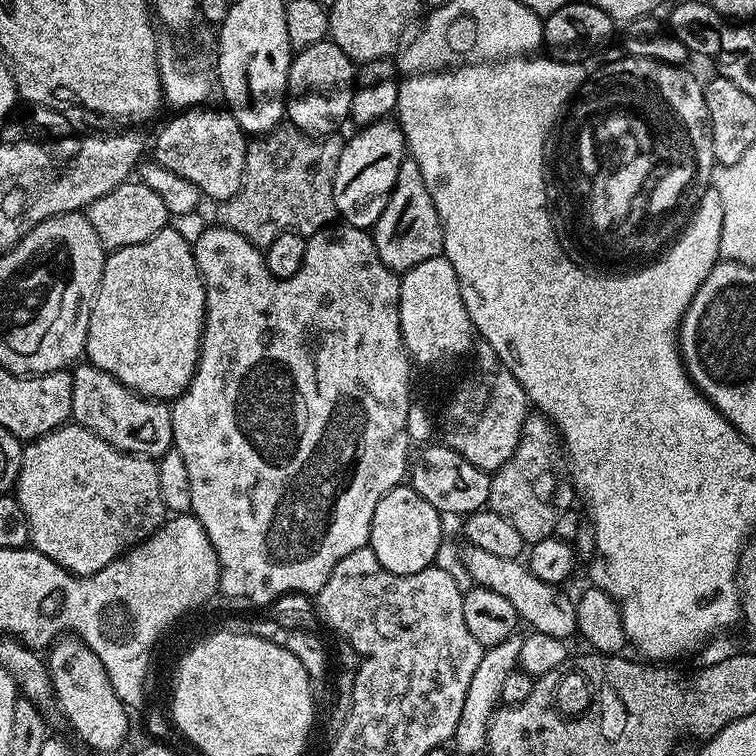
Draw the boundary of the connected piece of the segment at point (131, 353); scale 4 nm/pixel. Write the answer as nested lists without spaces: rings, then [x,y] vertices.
[[[169,226],[162,229],[154,238],[146,242],[138,242],[134,246],[117,248],[107,253],[104,262],[104,273],[100,279],[100,291],[96,294],[96,300],[92,303],[92,313],[90,314],[90,326],[88,327],[88,337],[84,343],[87,363],[98,366],[98,370],[106,370],[115,380],[124,384],[131,392],[136,392],[140,396],[147,396],[150,400],[161,402],[171,402],[180,396],[190,386],[194,376],[196,363],[200,357],[200,339],[204,333],[204,307],[206,306],[206,290],[200,277],[200,271],[196,265],[196,259],[192,253],[192,244],[180,232],[175,232],[175,227]]]

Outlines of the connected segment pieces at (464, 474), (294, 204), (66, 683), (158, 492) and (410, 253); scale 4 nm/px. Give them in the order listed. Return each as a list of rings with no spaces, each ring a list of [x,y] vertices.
[[[435,443],[421,447],[420,457],[417,460],[415,457],[411,461],[410,487],[418,494],[422,494],[422,498],[426,498],[426,502],[430,502],[430,506],[434,506],[442,514],[448,515],[449,512],[452,516],[463,518],[469,512],[481,511],[490,498],[491,475],[484,469],[474,466],[474,462],[466,462],[462,454],[447,448],[444,443]]]
[[[282,122],[271,132],[249,139],[240,193],[217,207],[220,208],[216,212],[217,218],[220,219],[217,221],[223,227],[242,234],[261,250],[267,248],[268,244],[274,242],[274,238],[278,238],[278,234],[283,232],[298,232],[307,238],[329,227],[337,219],[334,206],[334,170],[344,149],[344,140],[336,139],[307,136],[291,122]]]
[[[65,634],[47,649],[46,663],[55,707],[60,707],[61,714],[68,719],[77,738],[96,752],[112,752],[122,747],[128,736],[130,712],[118,694],[114,694],[114,686],[110,686],[110,678],[106,678],[106,666],[98,662],[98,654],[94,654],[90,646],[75,636]]]
[[[75,422],[63,424],[50,434],[27,441],[14,495],[30,526],[31,547],[76,576],[89,576],[102,570],[102,566],[110,566],[110,562],[142,543],[146,537],[153,536],[164,524],[166,509],[156,466],[157,461],[147,460],[145,456],[119,452]]]
[[[411,158],[404,159],[402,166],[398,166],[398,178],[388,196],[386,210],[382,210],[374,226],[374,239],[378,258],[397,274],[408,272],[418,266],[418,262],[426,262],[443,253],[444,235],[438,210],[434,210],[434,201],[430,198],[430,190],[426,190],[426,178],[422,178],[418,162]]]

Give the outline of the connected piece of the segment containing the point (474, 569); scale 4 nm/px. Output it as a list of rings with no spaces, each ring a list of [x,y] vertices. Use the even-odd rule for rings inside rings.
[[[471,546],[465,547],[462,555],[464,565],[472,578],[473,585],[494,590],[494,594],[502,594],[510,606],[514,606],[517,617],[524,620],[533,632],[550,634],[554,638],[567,641],[568,636],[575,637],[576,630],[576,605],[573,597],[567,596],[564,590],[550,582],[542,582],[542,578],[534,578],[528,569],[527,563],[510,558],[498,558],[495,554],[486,554],[486,550],[478,550]]]

